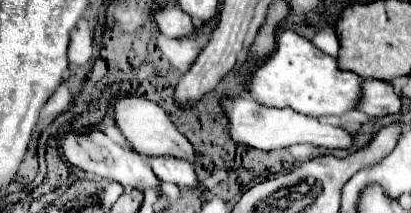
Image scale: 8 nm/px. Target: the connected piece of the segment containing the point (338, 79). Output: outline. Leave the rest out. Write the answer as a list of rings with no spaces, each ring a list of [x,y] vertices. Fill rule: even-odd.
[[[282,30],[276,36],[276,50],[250,74],[246,90],[262,106],[292,108],[306,116],[337,117],[342,127],[345,114],[356,108],[360,84],[362,78],[340,70],[336,58],[324,54],[294,30]]]

